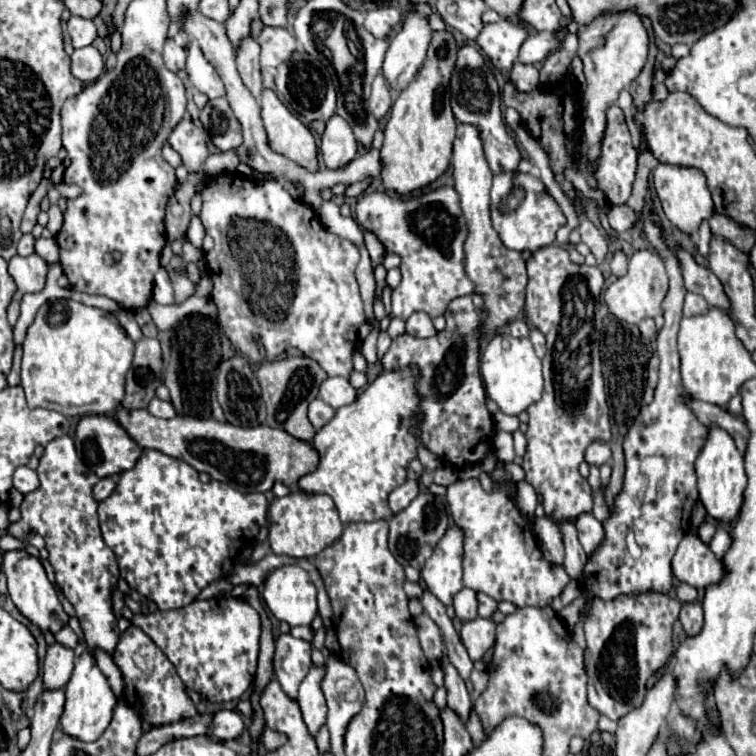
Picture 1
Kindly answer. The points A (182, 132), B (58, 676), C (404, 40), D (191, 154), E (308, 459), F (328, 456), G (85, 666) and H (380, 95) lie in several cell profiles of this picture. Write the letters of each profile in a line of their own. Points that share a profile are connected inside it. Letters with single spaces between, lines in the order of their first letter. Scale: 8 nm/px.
A D
B
C
E
F
G
H

